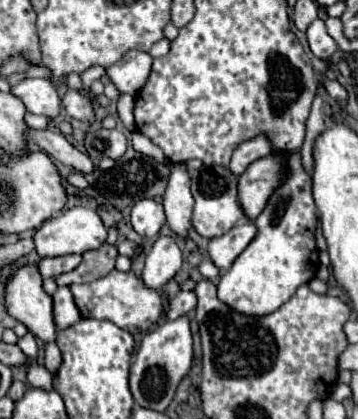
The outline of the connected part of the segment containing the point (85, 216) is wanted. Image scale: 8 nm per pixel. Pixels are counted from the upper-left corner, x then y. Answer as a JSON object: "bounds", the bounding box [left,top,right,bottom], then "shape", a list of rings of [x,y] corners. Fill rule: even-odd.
{"bounds":[33,207,107,257],"shape":[[[73,207],[63,211],[59,217],[49,219],[37,229],[33,241],[39,257],[61,257],[61,255],[71,255],[71,253],[85,253],[91,249],[97,249],[105,243],[107,229],[103,227],[99,215],[95,209],[87,207]]]}

